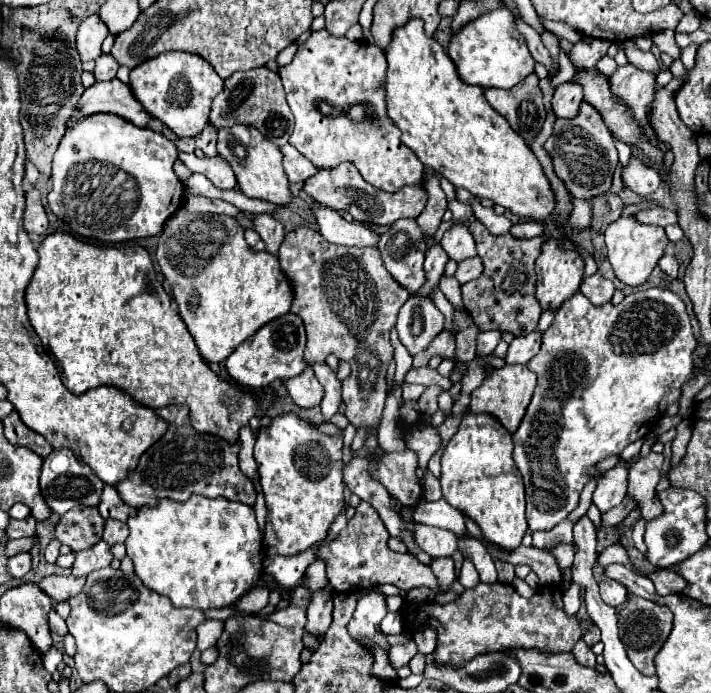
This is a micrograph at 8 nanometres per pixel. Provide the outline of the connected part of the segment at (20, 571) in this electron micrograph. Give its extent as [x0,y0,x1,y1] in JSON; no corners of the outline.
[6,553,32,577]

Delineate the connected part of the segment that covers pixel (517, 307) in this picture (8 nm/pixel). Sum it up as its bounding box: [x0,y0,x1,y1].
[462,221,544,337]

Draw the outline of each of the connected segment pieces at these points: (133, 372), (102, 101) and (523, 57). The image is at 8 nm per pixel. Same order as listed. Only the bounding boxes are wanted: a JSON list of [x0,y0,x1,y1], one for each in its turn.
[[26,233,260,441],[74,79,152,127],[448,9,534,89]]

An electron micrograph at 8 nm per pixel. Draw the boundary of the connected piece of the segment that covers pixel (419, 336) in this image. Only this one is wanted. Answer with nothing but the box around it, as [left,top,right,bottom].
[396,293,446,355]

